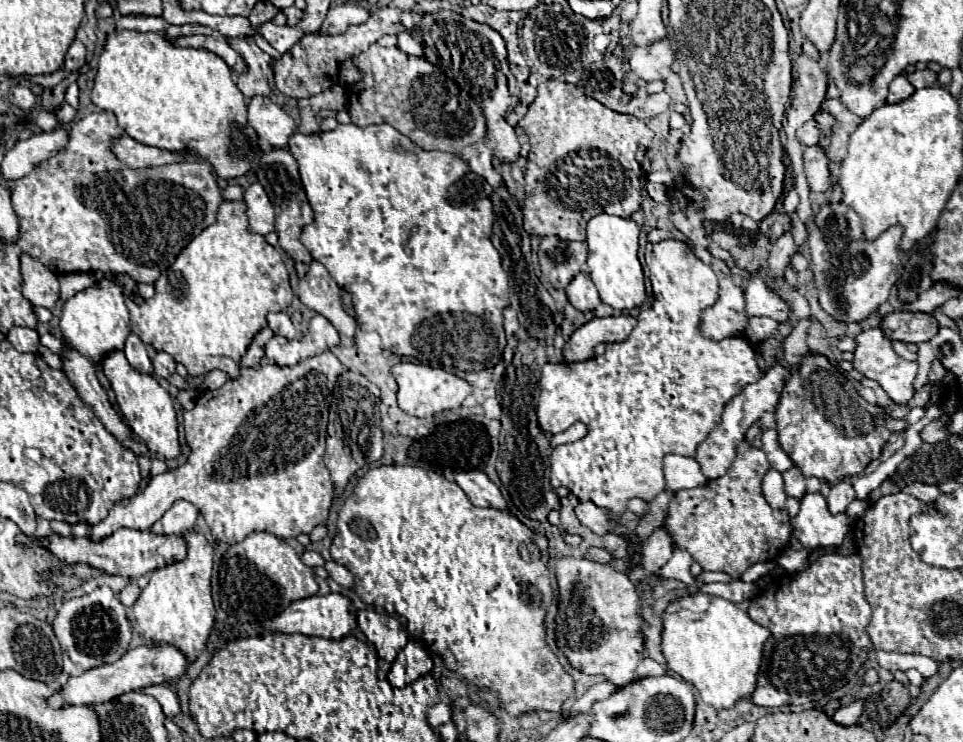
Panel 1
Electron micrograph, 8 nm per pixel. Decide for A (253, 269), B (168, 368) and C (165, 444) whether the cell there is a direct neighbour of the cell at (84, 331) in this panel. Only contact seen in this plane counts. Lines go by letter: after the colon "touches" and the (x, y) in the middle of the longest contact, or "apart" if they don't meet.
A: touches (129, 314)
B: apart
C: touches (107, 354)

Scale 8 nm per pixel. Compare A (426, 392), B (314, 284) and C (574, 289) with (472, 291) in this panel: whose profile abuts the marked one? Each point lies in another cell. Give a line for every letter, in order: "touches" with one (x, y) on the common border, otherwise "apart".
A: touches (436, 364)
B: touches (329, 273)
C: apart

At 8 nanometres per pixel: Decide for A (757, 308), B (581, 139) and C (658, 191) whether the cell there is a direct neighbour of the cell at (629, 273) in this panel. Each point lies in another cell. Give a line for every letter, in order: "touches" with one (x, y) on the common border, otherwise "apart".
A: apart
B: touches (599, 214)
C: apart

